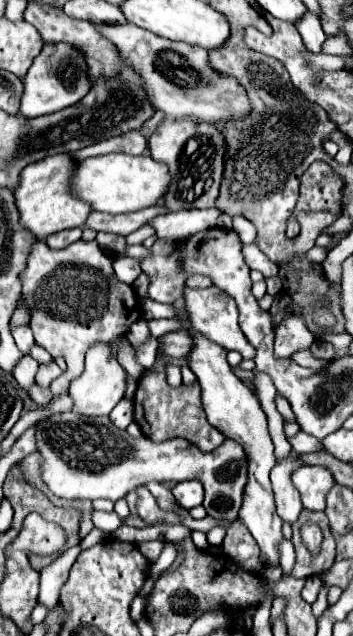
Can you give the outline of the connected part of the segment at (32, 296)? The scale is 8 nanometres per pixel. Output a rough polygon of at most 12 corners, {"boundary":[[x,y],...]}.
{"boundary":[[96,241],[34,245],[22,277],[40,347],[84,371],[140,319]]}

